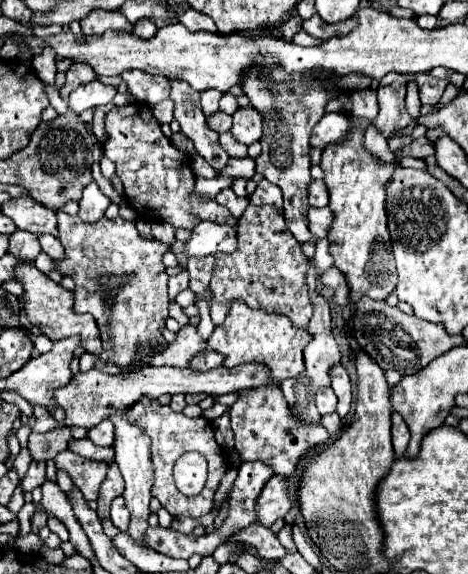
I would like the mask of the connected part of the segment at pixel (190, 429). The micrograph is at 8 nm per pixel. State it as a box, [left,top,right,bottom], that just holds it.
[125,399,229,519]

